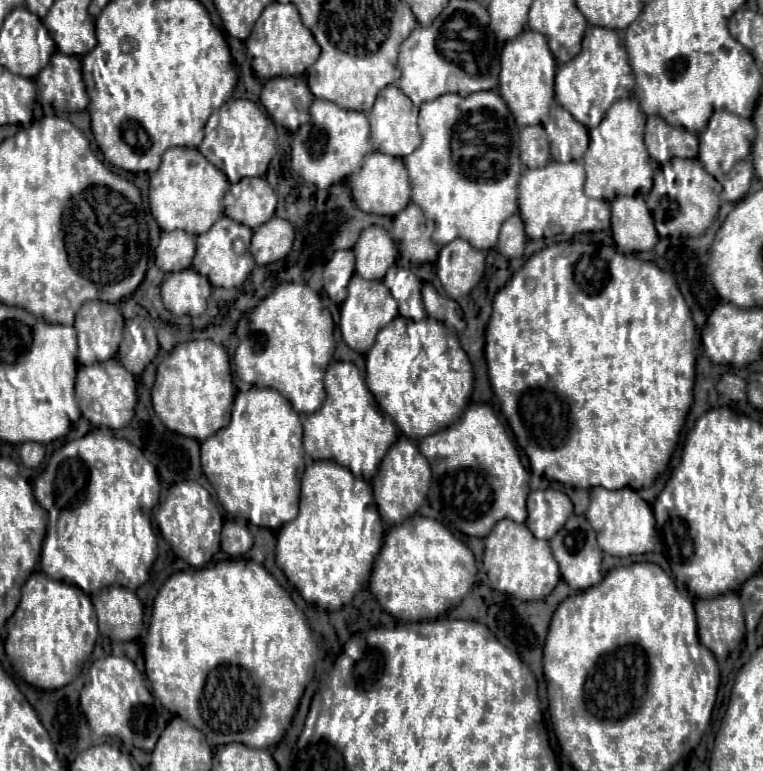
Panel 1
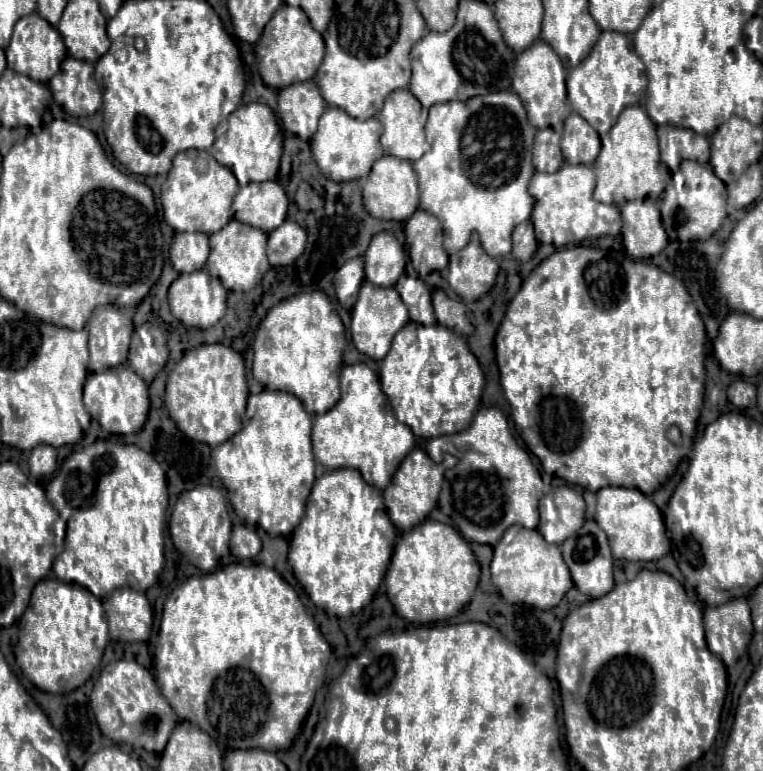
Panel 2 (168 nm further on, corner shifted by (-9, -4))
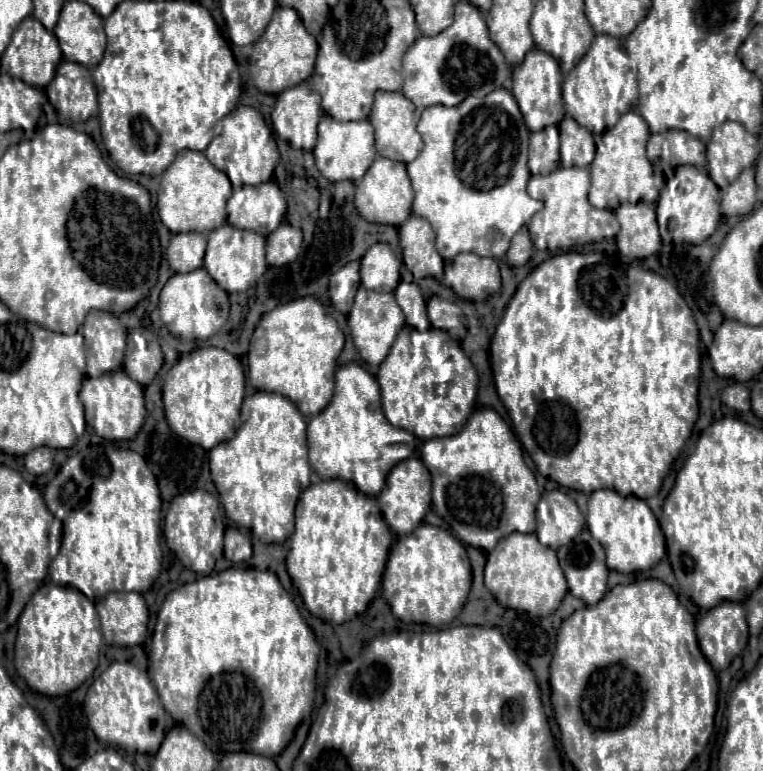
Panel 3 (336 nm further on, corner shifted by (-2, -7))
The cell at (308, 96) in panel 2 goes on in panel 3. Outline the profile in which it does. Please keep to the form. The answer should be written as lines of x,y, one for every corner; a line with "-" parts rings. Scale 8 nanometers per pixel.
299,83
277,95
277,105
271,113
273,129
279,137
287,139
295,149
313,149
317,141
317,123
321,119
321,97
307,85

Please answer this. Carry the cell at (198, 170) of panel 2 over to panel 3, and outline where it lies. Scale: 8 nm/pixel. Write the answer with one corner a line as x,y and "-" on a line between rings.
181,151
173,165
163,173
161,187
157,193
157,211
163,221
163,225
171,233
209,233
227,221
225,203
231,197
231,185
229,177
215,169
205,153
201,151

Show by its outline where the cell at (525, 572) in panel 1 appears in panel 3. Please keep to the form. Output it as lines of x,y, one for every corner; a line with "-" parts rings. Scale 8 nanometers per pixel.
511,533
499,541
499,545
487,557
485,587
495,595
499,605
527,611
537,617
551,615
567,593
565,575
561,573
555,551
541,545
535,533

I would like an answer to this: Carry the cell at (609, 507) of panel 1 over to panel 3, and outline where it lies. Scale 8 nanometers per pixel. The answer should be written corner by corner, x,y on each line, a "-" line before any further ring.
599,489
589,497
587,527
601,541
609,569
623,573
647,571
665,558
665,537
649,505
639,497
621,497
613,489

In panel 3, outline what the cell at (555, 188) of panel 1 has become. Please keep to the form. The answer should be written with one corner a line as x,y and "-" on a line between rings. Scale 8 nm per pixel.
559,167
557,171
541,177
531,177
527,185
527,193
533,199
545,203
543,211
535,213
527,227
529,239
534,250
570,251
574,245
580,246
599,242
601,239
611,239
617,235
617,219
613,219
616,209
597,209
589,203
591,189
591,173
589,167

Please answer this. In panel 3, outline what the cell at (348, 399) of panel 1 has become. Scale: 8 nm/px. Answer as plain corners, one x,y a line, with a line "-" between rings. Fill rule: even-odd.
349,363
335,373
335,393
331,403
307,423
307,445
312,484
323,479
343,479
369,497
377,497
393,465
415,451
415,437
393,427
381,409
377,379
357,363
-
321,475
321,477
320,477

